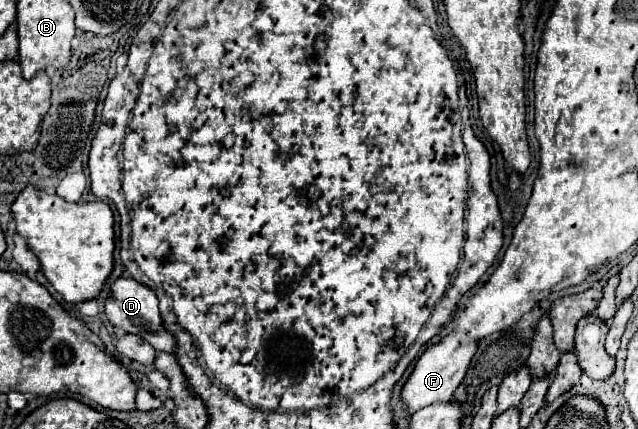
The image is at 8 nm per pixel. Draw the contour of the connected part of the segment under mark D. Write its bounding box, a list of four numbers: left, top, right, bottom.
[104,276,174,352]

